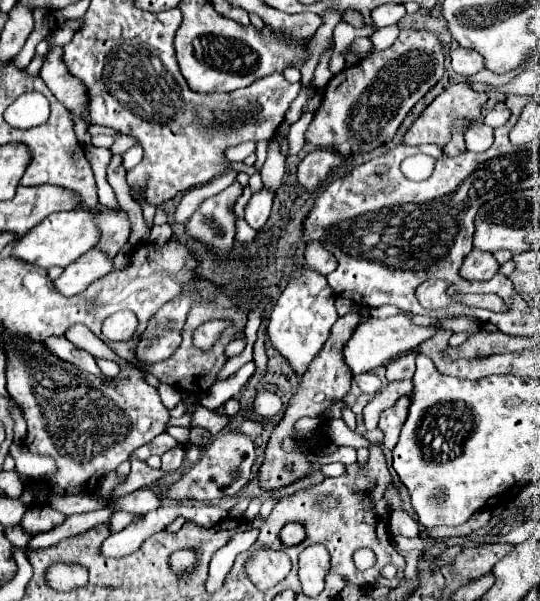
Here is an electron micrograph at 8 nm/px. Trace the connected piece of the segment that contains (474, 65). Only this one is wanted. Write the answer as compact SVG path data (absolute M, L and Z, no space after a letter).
M457 47L457 49L453 49L449 53L449 57L451 57L453 71L459 73L459 75L465 75L465 77L479 73L485 67L483 65L483 57L479 53L475 53L475 51L471 51L471 49Z

